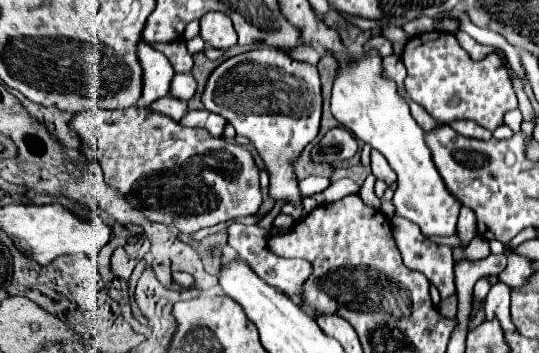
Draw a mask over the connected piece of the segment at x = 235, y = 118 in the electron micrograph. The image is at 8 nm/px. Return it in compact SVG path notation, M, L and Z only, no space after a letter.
M258 48L222 62L208 78L202 102L206 110L230 120L236 134L250 138L270 174L270 196L302 206L292 160L320 132L322 84L314 64L292 60L286 52Z

